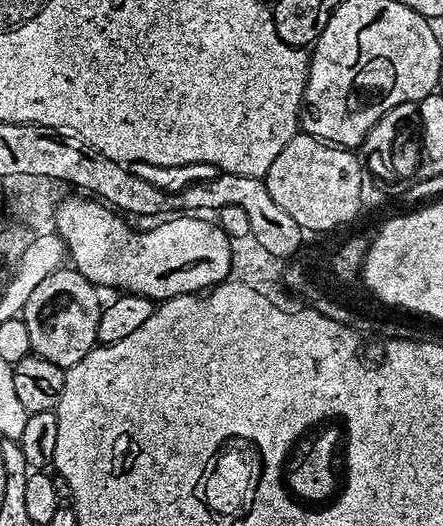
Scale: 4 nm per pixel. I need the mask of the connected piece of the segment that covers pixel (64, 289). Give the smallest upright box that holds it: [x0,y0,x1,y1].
[22,269,102,369]

